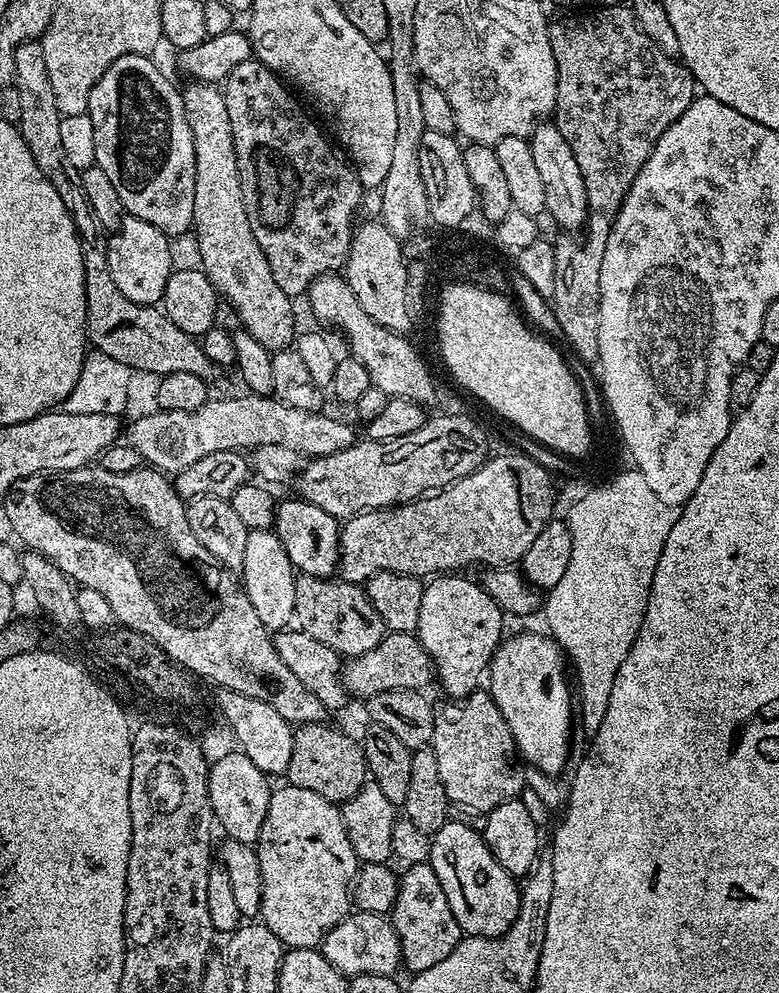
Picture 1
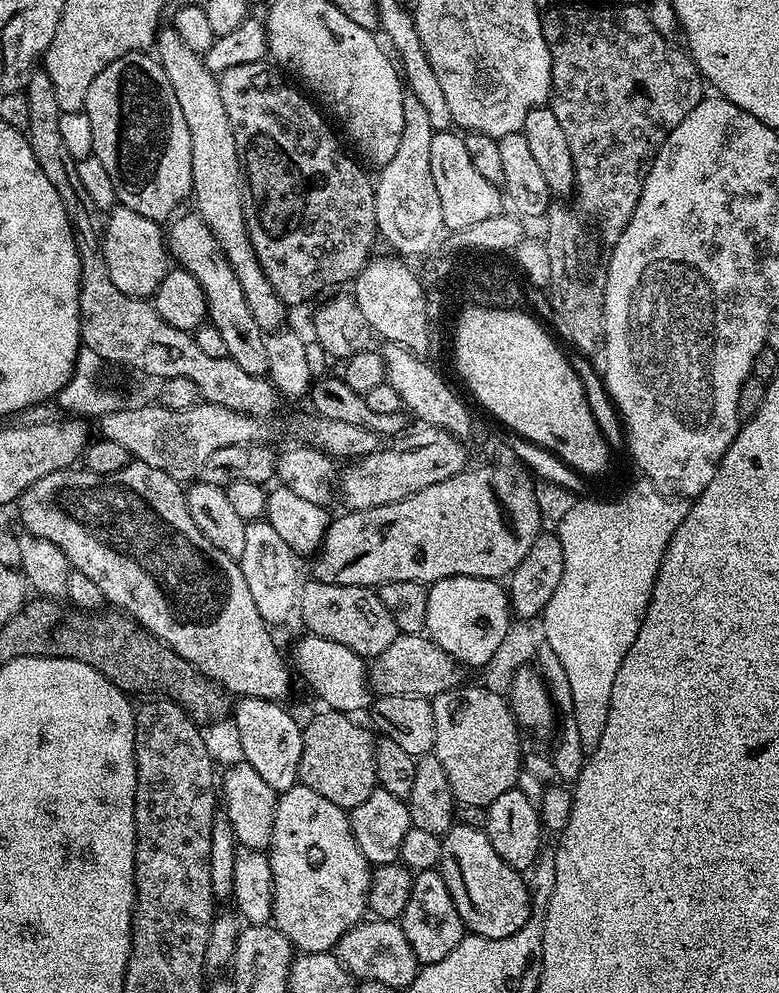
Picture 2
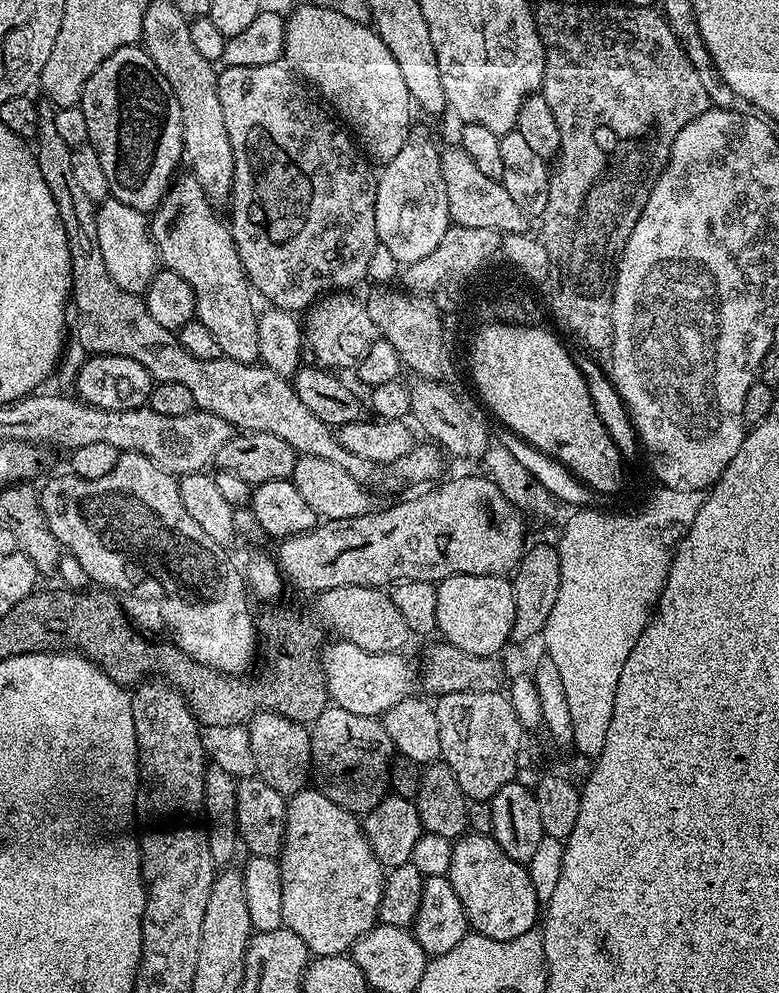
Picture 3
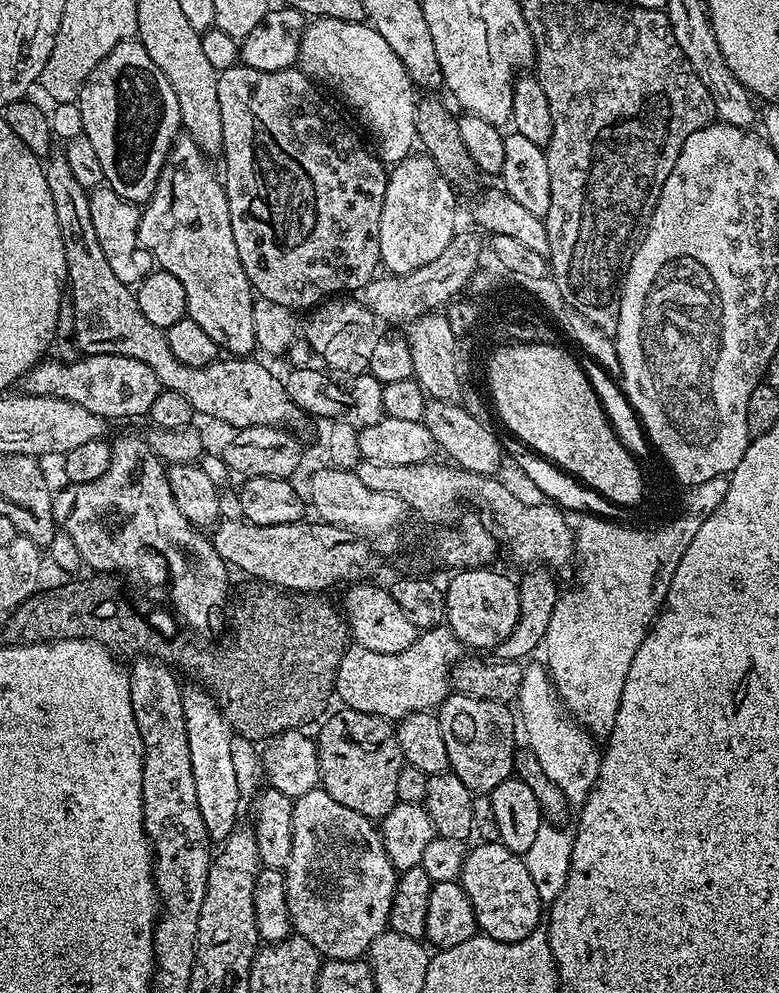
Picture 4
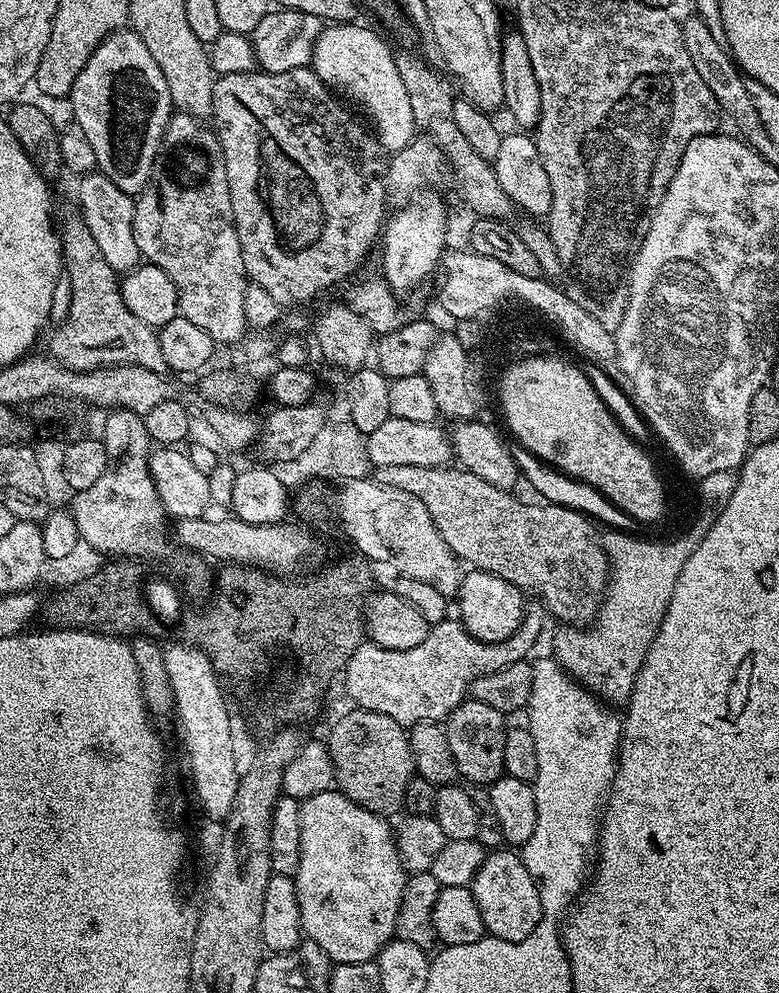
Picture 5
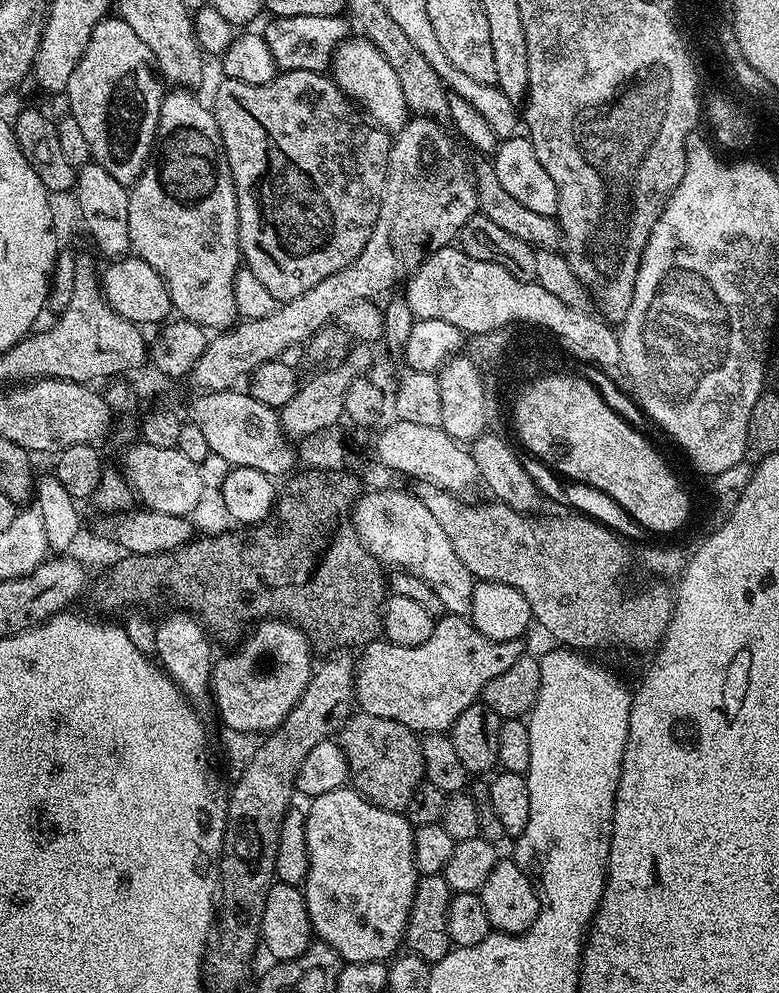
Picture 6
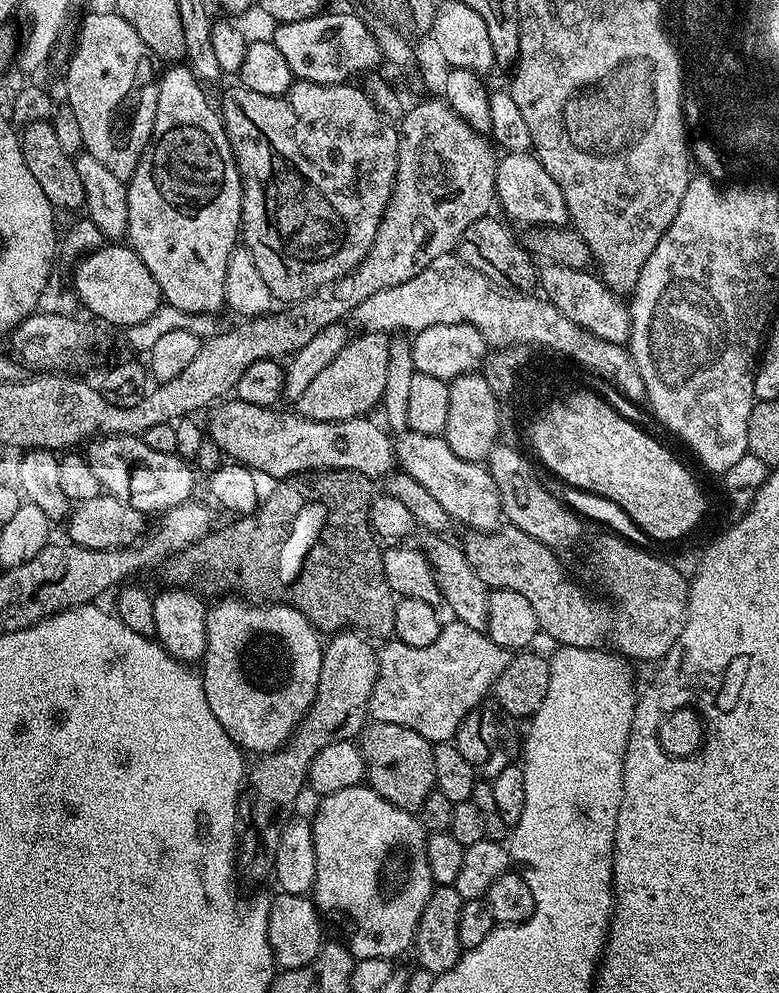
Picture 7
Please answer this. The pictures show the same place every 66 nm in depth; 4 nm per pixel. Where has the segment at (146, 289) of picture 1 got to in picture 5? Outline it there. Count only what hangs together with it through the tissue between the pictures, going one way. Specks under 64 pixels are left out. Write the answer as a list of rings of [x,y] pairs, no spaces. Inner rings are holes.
[[[99,170],[79,177],[77,184],[80,184],[76,188],[76,200],[80,203],[79,215],[84,217],[95,244],[106,257],[106,266],[118,274],[127,274],[139,268],[142,257],[138,242],[134,242],[135,199],[129,193],[118,190],[118,186],[114,186],[114,182],[110,182],[110,178]]]

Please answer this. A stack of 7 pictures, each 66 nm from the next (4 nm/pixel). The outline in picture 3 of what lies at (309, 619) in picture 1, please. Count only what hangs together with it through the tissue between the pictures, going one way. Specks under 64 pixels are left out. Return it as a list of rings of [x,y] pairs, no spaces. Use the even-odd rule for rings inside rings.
[[[338,586],[334,590],[319,593],[315,600],[317,612],[315,615],[318,617],[319,623],[327,631],[329,628],[333,632],[331,634],[333,637],[346,642],[354,642],[354,646],[358,646],[362,650],[367,652],[400,652],[403,649],[403,644],[410,640],[406,621],[402,619],[398,606],[394,606],[394,602],[390,602],[387,591],[379,588],[367,588],[366,586]]]

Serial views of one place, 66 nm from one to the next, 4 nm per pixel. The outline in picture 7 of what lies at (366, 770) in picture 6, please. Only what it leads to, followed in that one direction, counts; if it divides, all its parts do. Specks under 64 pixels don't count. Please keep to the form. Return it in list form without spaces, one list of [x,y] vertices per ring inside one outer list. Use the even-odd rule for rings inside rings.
[[[369,723],[358,737],[369,788],[382,794],[394,806],[415,813],[436,787],[434,744],[406,726]]]

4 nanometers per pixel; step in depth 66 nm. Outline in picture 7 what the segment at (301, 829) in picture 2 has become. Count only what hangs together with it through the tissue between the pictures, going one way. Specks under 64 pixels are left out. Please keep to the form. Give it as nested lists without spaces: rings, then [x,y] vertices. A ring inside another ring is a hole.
[[[364,782],[350,786],[346,790],[338,790],[334,794],[323,797],[319,802],[321,804],[316,808],[316,816],[313,815],[311,817],[312,829],[314,830],[314,854],[318,858],[318,874],[314,874],[314,886],[312,887],[310,898],[316,903],[316,908],[319,910],[321,917],[329,925],[332,923],[344,935],[341,936],[343,943],[348,945],[348,949],[352,951],[352,955],[356,960],[365,960],[366,958],[386,958],[387,960],[392,960],[397,958],[396,956],[402,955],[407,948],[409,951],[415,945],[416,927],[420,925],[422,914],[432,897],[434,881],[432,879],[428,855],[426,854],[429,833],[413,813],[394,806],[389,800],[382,798],[382,794],[378,794]],[[391,852],[392,868],[384,868],[384,863],[387,862],[388,855]]]

